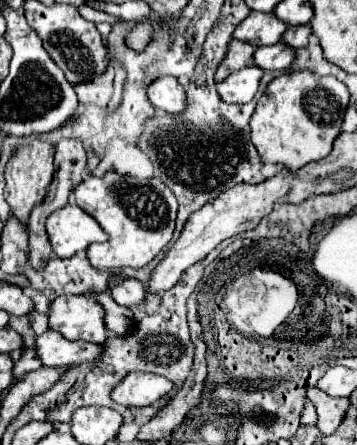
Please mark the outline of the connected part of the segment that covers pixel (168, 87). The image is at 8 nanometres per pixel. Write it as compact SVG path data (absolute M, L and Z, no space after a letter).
M160 77L148 87L148 97L154 107L166 113L182 113L186 109L186 91L176 77Z

